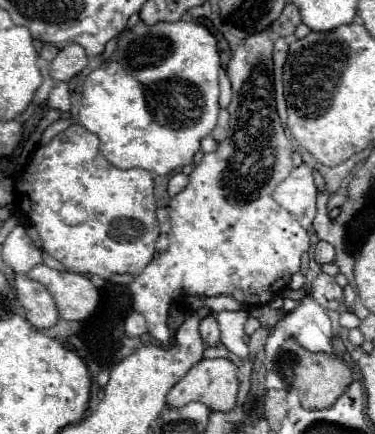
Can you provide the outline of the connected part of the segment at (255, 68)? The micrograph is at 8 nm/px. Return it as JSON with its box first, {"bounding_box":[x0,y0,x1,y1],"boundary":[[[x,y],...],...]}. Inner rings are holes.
{"bounding_box":[130,31,311,345],"boundary":[[[268,31],[244,39],[232,53],[226,73],[234,91],[228,105],[228,137],[218,145],[214,153],[202,157],[202,161],[188,175],[186,189],[172,197],[168,205],[172,221],[172,231],[168,233],[168,249],[152,259],[148,267],[130,283],[134,309],[144,313],[148,331],[162,345],[168,345],[170,341],[166,319],[168,307],[174,299],[184,299],[188,295],[230,295],[242,305],[264,305],[274,299],[278,291],[288,287],[290,277],[300,271],[302,253],[310,247],[311,231],[302,229],[296,217],[292,217],[272,199],[274,187],[296,167],[292,165],[292,141],[286,137],[274,107],[272,41],[268,37]]]}

